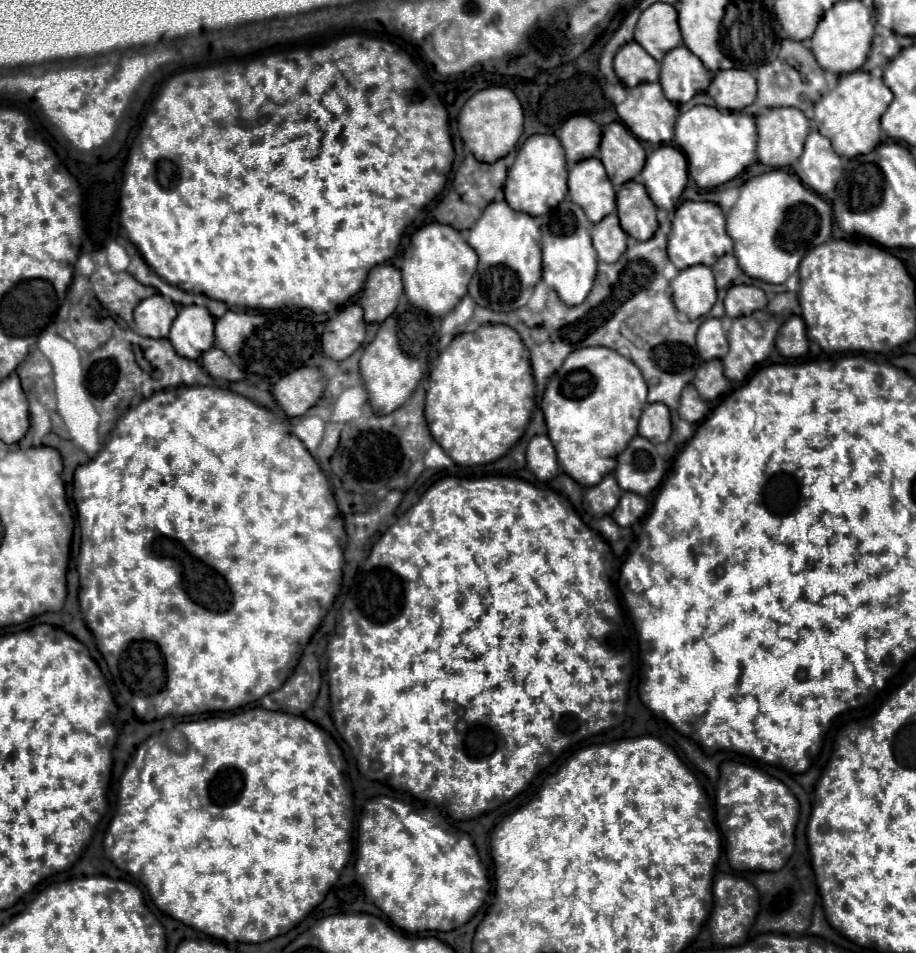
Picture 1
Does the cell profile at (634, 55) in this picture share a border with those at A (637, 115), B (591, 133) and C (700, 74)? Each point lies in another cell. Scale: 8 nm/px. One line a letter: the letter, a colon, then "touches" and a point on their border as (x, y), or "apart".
A: touches (645, 81)
B: apart
C: touches (659, 72)

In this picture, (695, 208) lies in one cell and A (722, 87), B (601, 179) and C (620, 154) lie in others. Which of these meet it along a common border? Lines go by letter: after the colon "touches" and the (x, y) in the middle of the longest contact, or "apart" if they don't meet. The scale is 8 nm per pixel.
A: apart
B: apart
C: apart

